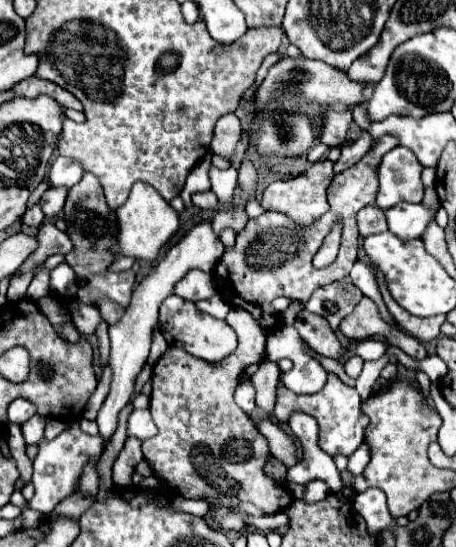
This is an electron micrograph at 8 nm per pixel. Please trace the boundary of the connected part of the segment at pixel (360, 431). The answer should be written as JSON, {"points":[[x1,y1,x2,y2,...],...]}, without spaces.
{"points":[[328,374,326,386,320,392,310,394,310,396,298,396,298,394,290,392,288,388,280,386,274,416,278,422,288,422,288,414,292,410,302,410,306,414,312,414,320,424,320,448,324,452,328,452,330,456,334,456,334,454,350,456,364,442,364,430,370,424,368,416,360,410,360,404,362,404,362,400,360,400,360,394,356,392,356,388,346,386,338,376]]}

